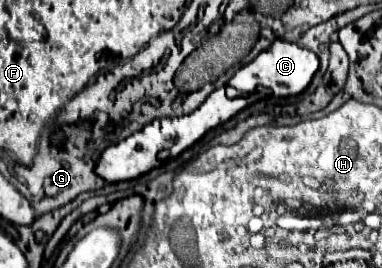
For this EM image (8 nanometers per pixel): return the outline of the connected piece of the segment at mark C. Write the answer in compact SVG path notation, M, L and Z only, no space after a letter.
M277 39L269 51L263 51L259 53L251 63L247 63L245 67L241 67L233 77L231 77L231 85L237 89L237 91L243 91L243 99L247 97L253 97L253 89L257 85L261 87L267 87L271 89L277 97L289 97L289 95L297 95L301 93L311 77L315 75L315 71L319 69L319 59L313 51L305 49L305 47L299 47L297 43L289 43L289 41L281 41Z

